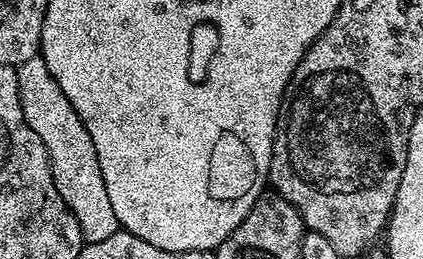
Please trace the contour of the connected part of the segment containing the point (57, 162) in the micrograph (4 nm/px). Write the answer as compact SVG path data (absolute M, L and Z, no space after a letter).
M41 54L19 63L16 70L24 121L28 121L32 133L36 133L40 141L44 141L44 149L50 158L52 177L56 181L56 189L60 189L60 197L64 197L72 217L76 217L86 243L105 241L120 228L116 221L116 212L112 209L112 201L108 197L108 189L104 189L104 173L100 173L96 145L92 145L92 137L88 137L84 121L76 113L76 109L72 109L72 101L64 97L64 89L56 85L56 77L48 73L48 65L44 65Z

